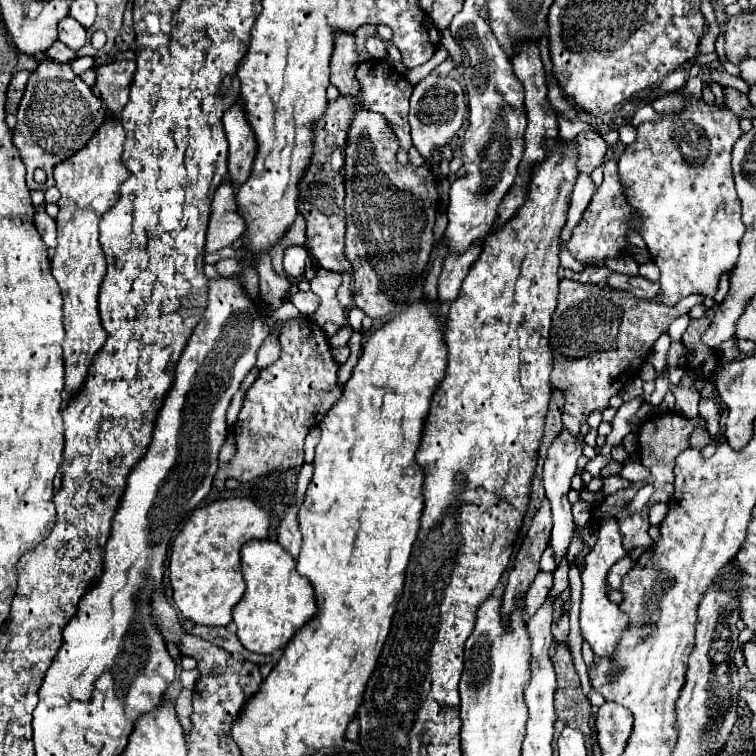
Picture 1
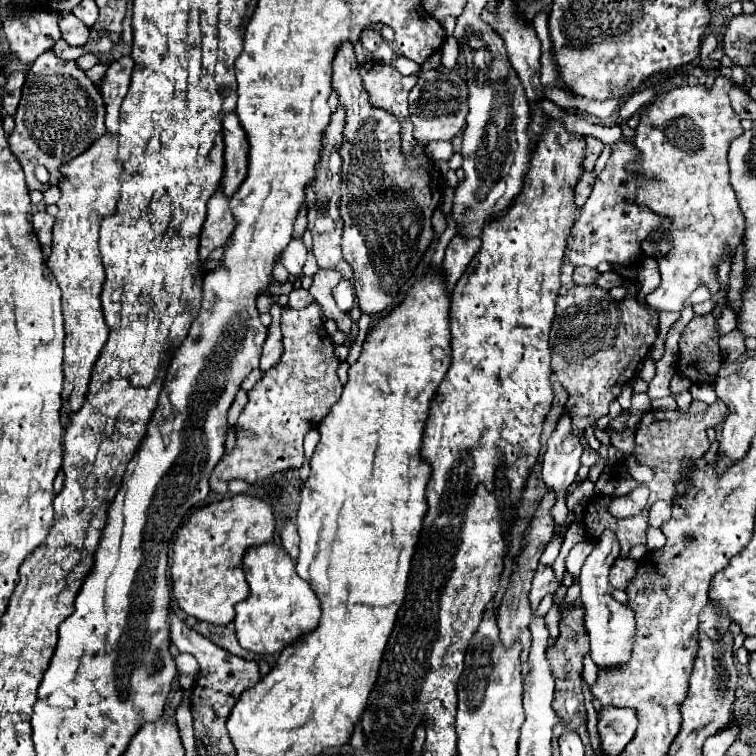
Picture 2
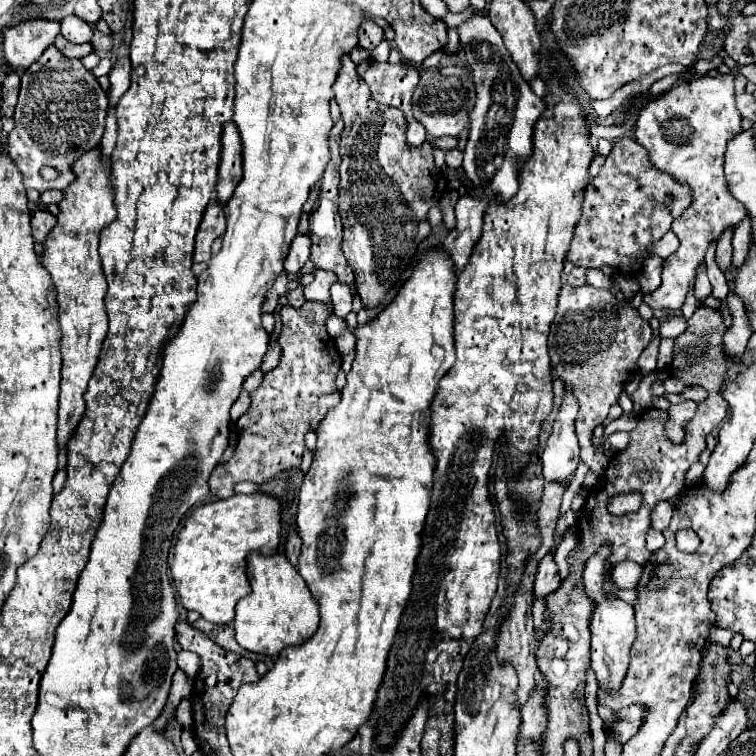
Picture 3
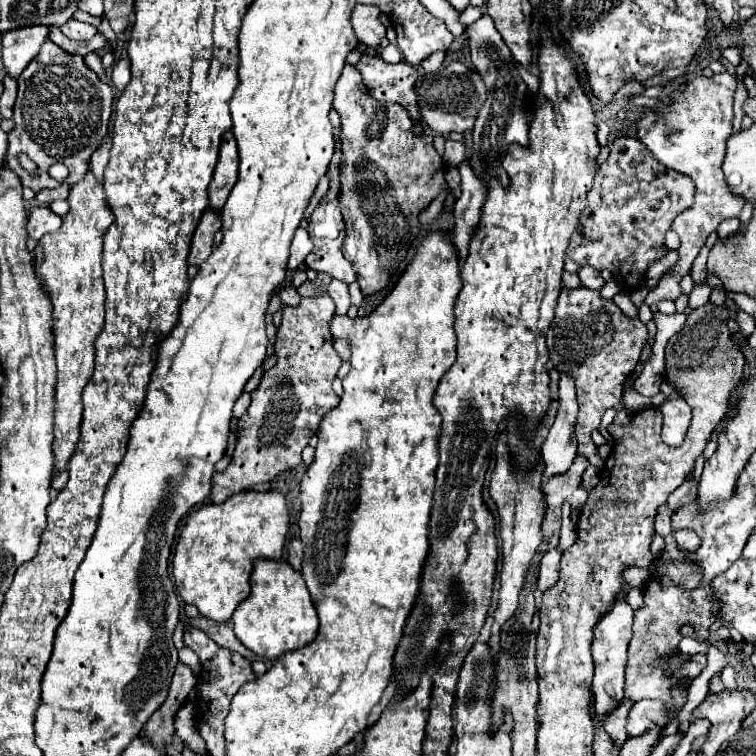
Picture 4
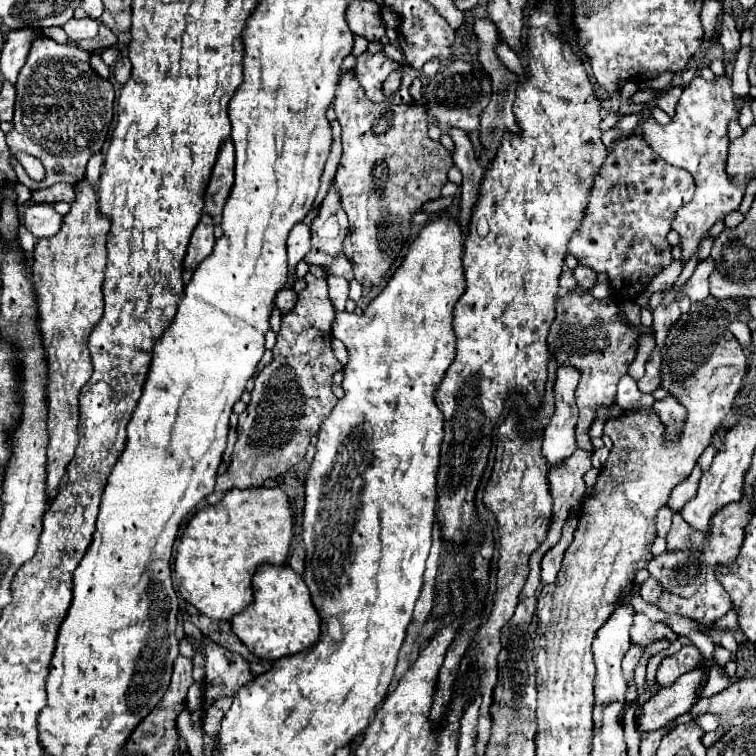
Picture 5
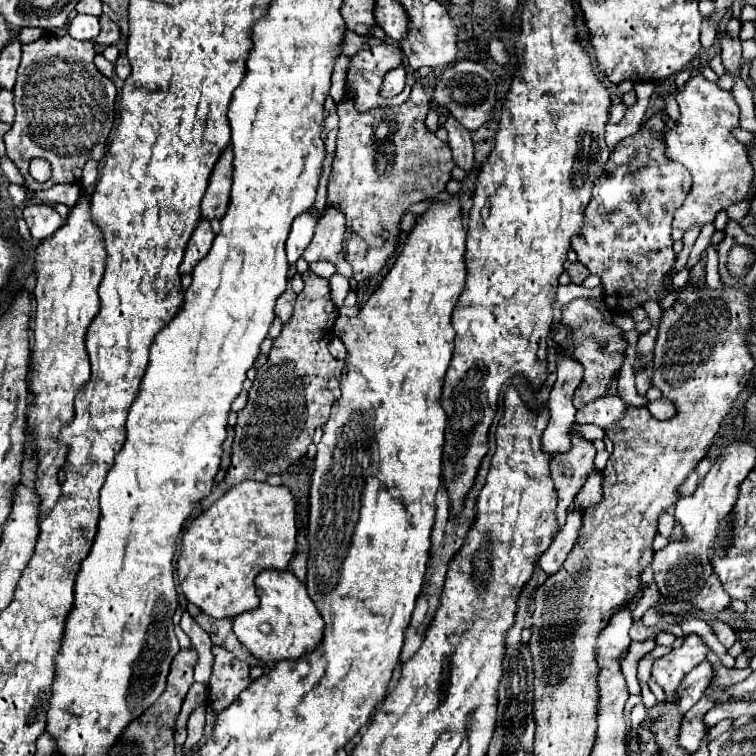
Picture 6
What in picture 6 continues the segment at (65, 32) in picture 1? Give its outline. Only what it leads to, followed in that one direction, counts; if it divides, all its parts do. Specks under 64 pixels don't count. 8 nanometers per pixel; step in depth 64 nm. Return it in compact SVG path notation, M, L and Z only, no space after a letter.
M78 14L70 20L70 36L76 40L94 40L100 32L98 18L88 14Z

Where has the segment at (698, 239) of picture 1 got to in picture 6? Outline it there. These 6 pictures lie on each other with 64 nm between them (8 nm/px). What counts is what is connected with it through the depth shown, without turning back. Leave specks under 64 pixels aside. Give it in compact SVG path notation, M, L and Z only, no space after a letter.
M696 74L678 92L676 102L680 106L680 118L674 128L662 132L662 140L666 144L666 156L686 166L694 180L688 200L674 216L674 228L686 232L694 224L704 226L714 222L718 212L738 204L748 194L754 168L748 160L746 148L730 132L738 126L740 114L730 90L722 90L716 82L708 82L702 74Z

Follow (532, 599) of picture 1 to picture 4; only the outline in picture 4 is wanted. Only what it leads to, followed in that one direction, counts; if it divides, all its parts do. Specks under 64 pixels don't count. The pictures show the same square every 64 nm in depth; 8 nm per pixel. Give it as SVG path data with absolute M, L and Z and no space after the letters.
M554 548L546 552L546 556L540 560L540 572L538 572L538 590L546 592L550 590L560 576L560 558L562 554Z

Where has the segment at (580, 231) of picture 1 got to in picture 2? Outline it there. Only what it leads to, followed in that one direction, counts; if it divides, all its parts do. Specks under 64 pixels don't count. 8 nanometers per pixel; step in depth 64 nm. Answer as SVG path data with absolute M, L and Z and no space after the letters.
M620 140L612 146L612 154L606 162L606 168L596 180L592 194L580 210L576 224L572 226L572 232L568 236L566 256L574 266L596 268L600 262L638 264L642 254L642 240L648 238L648 232L654 232L656 228L660 228L660 224L664 224L660 216L652 216L648 208L640 208L634 204L640 180L636 180L636 176L632 176L630 172L624 172L624 164L628 164L632 156L636 156L636 148L632 148L632 142L628 140Z

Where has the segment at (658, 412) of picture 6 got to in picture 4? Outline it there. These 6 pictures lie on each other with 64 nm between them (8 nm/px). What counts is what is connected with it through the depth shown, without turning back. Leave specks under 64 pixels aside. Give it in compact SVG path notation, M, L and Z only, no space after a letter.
M684 398L668 400L660 406L660 410L664 416L662 440L668 442L670 446L680 446L686 436L686 430L690 426L690 418L692 418L690 404Z

